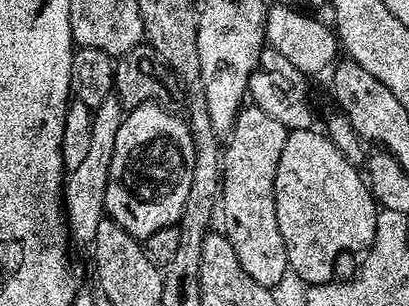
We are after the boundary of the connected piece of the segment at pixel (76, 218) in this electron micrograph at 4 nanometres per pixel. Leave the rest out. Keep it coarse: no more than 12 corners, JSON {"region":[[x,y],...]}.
{"region":[[94,108],[81,165],[65,179],[65,215],[85,245],[105,218],[109,165],[125,108]]}

